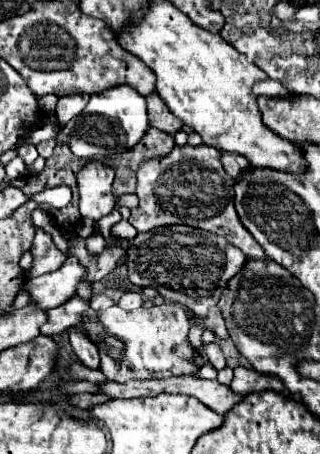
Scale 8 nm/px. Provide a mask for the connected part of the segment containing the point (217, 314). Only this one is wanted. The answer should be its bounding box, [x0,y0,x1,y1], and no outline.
[203,307,229,339]

